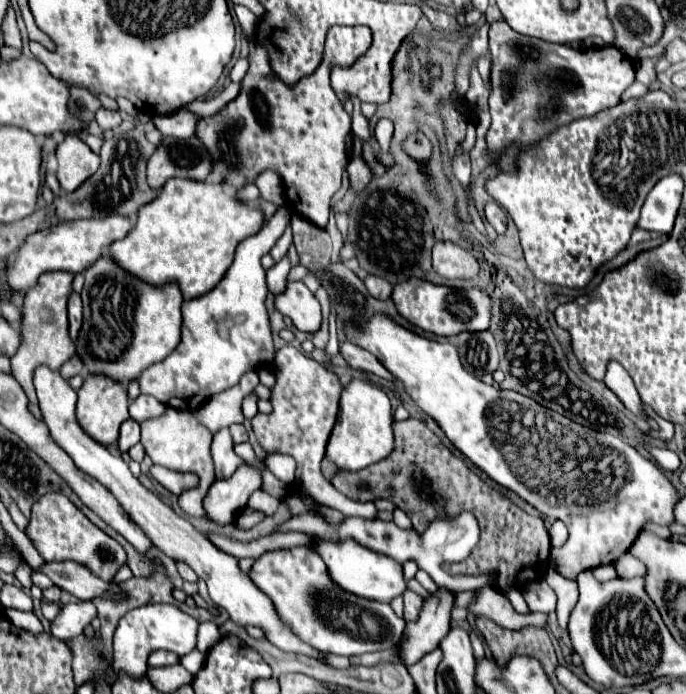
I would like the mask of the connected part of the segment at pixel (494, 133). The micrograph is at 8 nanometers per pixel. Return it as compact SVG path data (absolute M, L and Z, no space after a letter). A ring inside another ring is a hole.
M505 21L491 23L489 51L493 123L487 133L487 143L491 149L499 151L499 165L503 171L513 171L519 151L523 151L525 145L543 139L555 127L567 125L575 119L597 115L607 107L615 107L621 93L635 81L633 61L615 47L607 45L603 49L577 51L569 45L523 37L515 33ZM533 91L537 91L539 95L531 97ZM517 95L523 97L519 99L519 103L515 103ZM551 97L555 97L555 105L547 109L547 101L551 101Z

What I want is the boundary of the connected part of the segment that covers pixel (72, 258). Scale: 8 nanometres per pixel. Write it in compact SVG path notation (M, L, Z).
M105 217L105 219L77 219L67 221L63 225L55 225L51 229L43 229L27 237L25 245L17 251L15 259L11 259L11 267L7 271L7 281L15 291L27 291L35 285L41 273L47 271L69 271L83 273L89 265L93 265L113 241L123 239L133 229L133 221L129 217Z

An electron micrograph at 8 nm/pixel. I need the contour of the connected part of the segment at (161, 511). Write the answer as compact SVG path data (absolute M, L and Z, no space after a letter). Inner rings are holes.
M41 365L33 373L33 383L37 389L43 421L47 423L53 441L65 453L69 453L73 463L79 469L83 469L83 473L87 473L89 477L103 483L117 497L117 501L123 505L123 509L143 529L143 533L147 533L147 537L151 539L151 543L159 551L163 551L173 561L185 561L207 583L213 603L223 607L229 613L231 621L235 621L241 627L255 625L255 627L263 629L265 639L285 653L299 653L299 655L307 655L307 657L313 657L313 659L325 663L325 657L317 649L313 649L311 645L301 641L295 633L291 633L291 627L279 617L279 613L275 613L271 599L259 587L255 587L255 583L251 581L251 577L247 573L243 573L239 569L239 563L235 557L231 557L231 555L219 551L215 545L211 545L211 541L203 533L199 533L189 521L179 517L157 495L153 495L149 489L145 489L139 483L139 479L133 477L133 473L129 471L127 463L121 457L113 457L101 443L97 443L93 437L89 437L81 429L81 425L77 423L77 417L75 417L77 393L69 387L69 383L59 373Z

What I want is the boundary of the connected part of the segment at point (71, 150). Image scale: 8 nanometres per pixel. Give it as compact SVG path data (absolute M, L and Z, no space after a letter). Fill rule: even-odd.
M67 135L57 147L57 179L65 193L73 193L87 177L99 169L99 155L93 153L77 135Z

